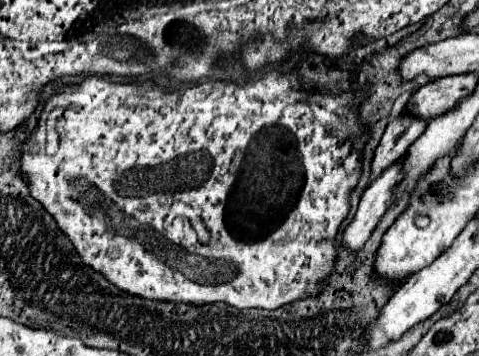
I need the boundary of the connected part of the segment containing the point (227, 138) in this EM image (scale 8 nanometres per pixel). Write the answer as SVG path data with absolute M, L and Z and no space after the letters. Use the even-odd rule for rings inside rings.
M281 71L263 73L263 75L255 77L255 79L249 79L245 85L237 85L237 83L233 83L233 81L209 79L209 81L191 83L191 85L185 85L185 87L179 85L177 89L169 89L169 91L167 91L167 87L161 87L161 85L157 85L155 81L145 81L145 83L113 83L113 81L105 81L103 77L85 77L81 83L71 83L71 85L67 85L67 89L65 89L65 87L59 89L57 93L53 93L53 95L45 101L45 107L47 107L47 105L49 105L49 107L51 107L51 105L55 105L55 107L57 107L57 105L65 107L65 113L63 113L63 117L57 121L57 127L55 127L55 131L57 131L57 135L59 135L59 149L57 149L57 153L55 153L55 155L47 155L47 153L45 153L45 113L47 113L47 109L43 107L43 115L41 115L37 127L33 129L33 133L25 139L25 143L23 143L23 147L21 147L19 173L21 173L23 181L27 181L27 185L29 185L29 195L35 197L35 199L43 205L43 209L55 219L55 223L57 223L57 227L61 229L61 233L63 233L63 235L71 241L71 245L75 247L75 251L77 251L77 255L79 255L79 259L81 259L81 263L87 265L87 267L91 267L91 269L95 269L95 273L101 273L109 283L113 283L115 287L119 287L123 293L131 293L131 295L141 297L141 299L167 301L167 303L209 305L209 303L223 301L223 303L227 303L227 305L231 305L231 307L235 307L235 309L279 309L279 307L289 305L289 303L293 303L293 301L299 301L299 299L305 299L305 297L315 297L315 295L321 291L321 287L325 285L325 281L327 281L327 279L333 275L333 271L335 271L337 247L335 247L335 241L333 241L333 239L337 237L339 227L341 227L341 223L345 221L345 217L347 217L347 213L349 213L351 191L355 189L355 185L357 185L357 181L359 181L359 177L351 177L351 174L359 167L363 147L369 139L369 132L367 129L361 129L363 125L361 125L361 119L359 119L359 105L361 105L367 97L369 97L369 89L363 89L363 91L343 91L343 93L339 93L339 95L301 91L301 81L299 81L297 73L281 73ZM171 197L177 199L177 201L189 203L193 209L199 209L199 217L203 219L203 223L205 223L207 231L211 233L211 237L219 237L219 241L221 241L221 243L209 243L209 245L201 245L201 243L199 243L199 247L193 251L193 253L197 253L199 259L179 259L179 249L175 247L175 251L173 251L171 241L167 241L165 235L163 235L163 231L165 231L165 229L163 229L163 223L165 223L165 217L167 217L169 207L171 207Z

